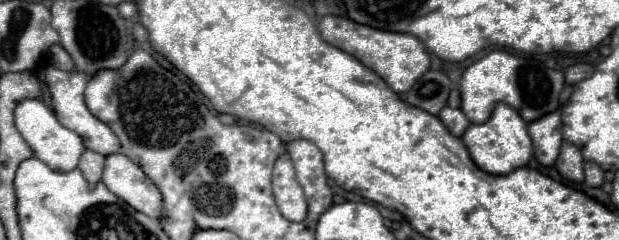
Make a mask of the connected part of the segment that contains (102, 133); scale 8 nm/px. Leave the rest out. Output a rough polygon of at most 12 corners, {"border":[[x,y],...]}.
{"border":[[39,70],[59,122],[103,156],[119,138],[85,106],[83,72]]}

